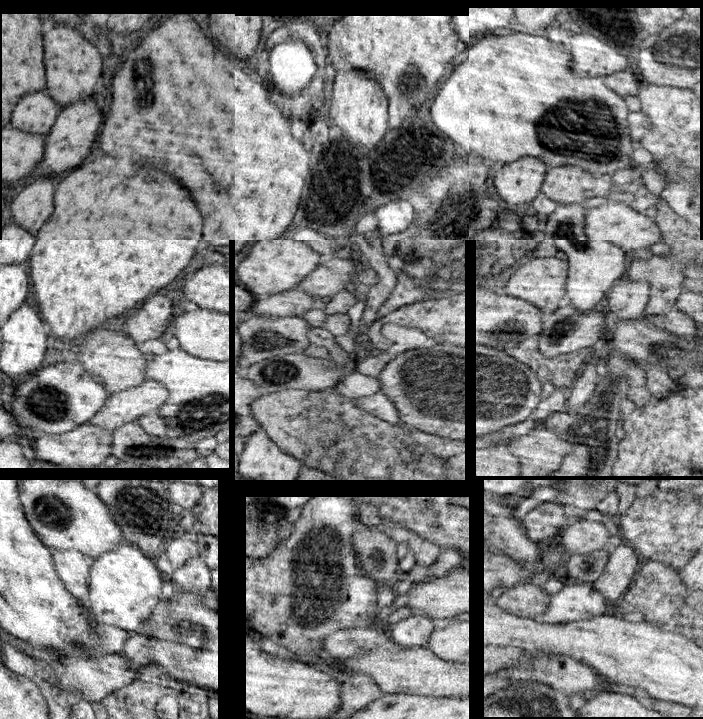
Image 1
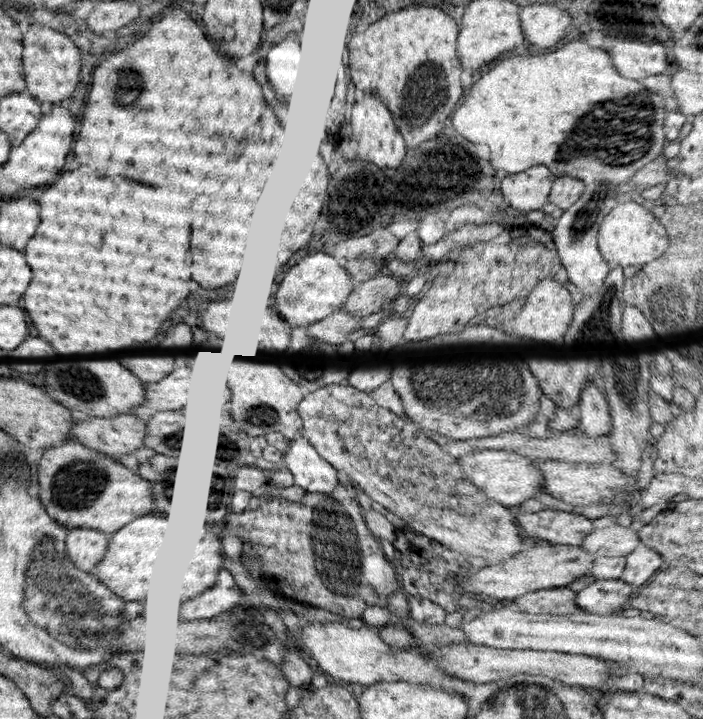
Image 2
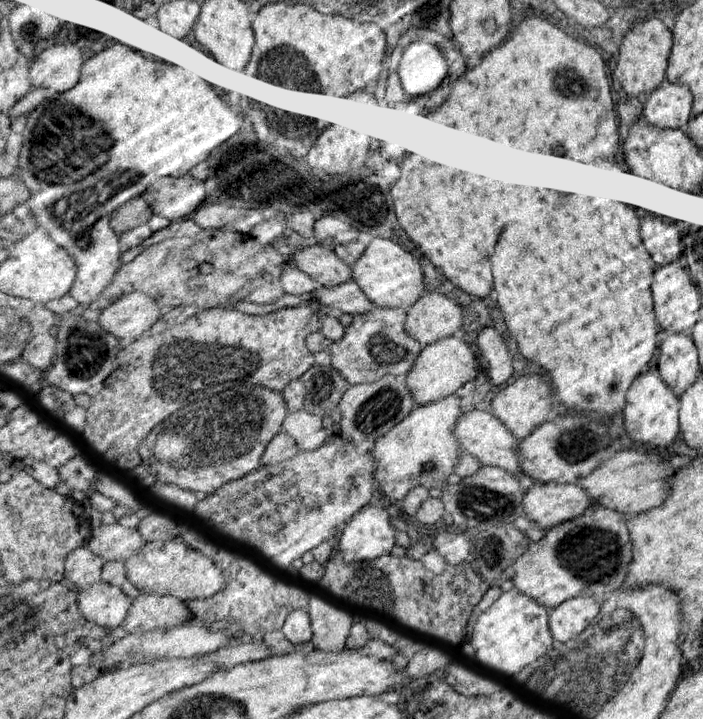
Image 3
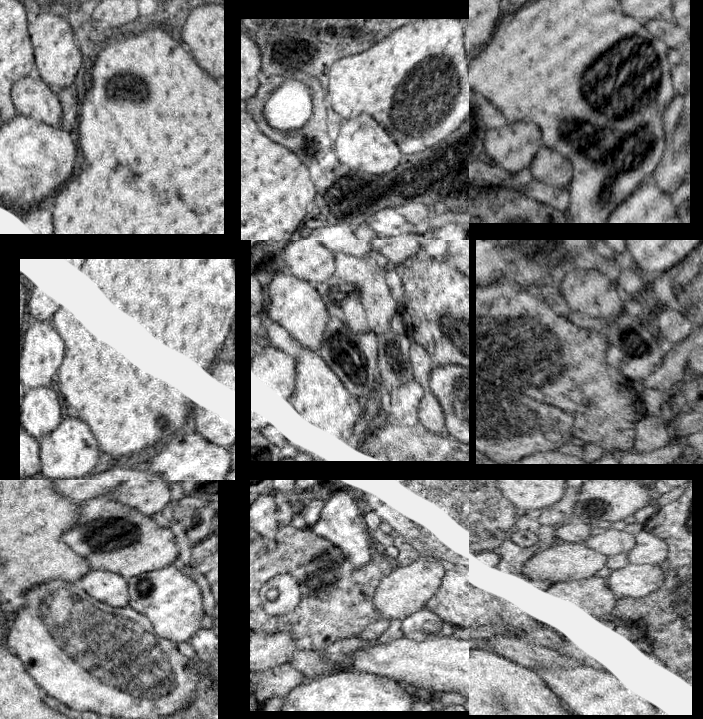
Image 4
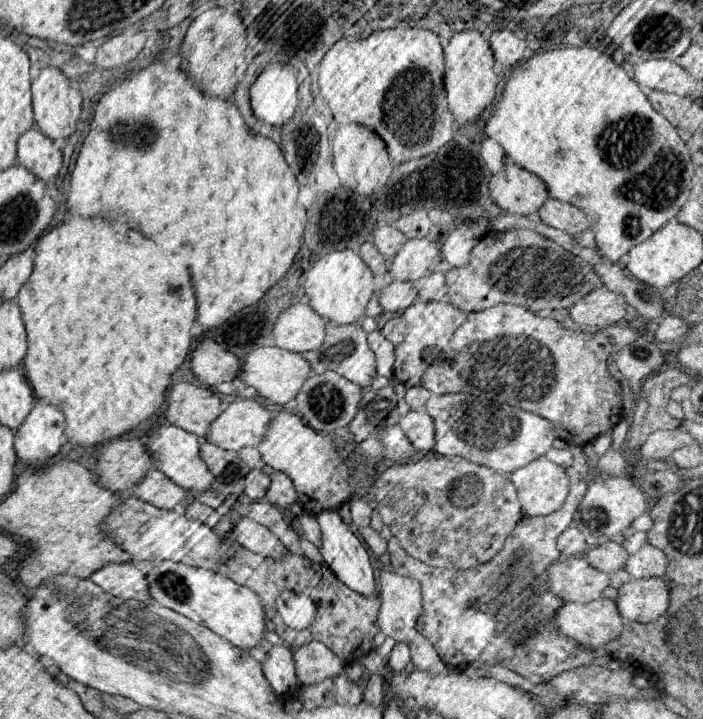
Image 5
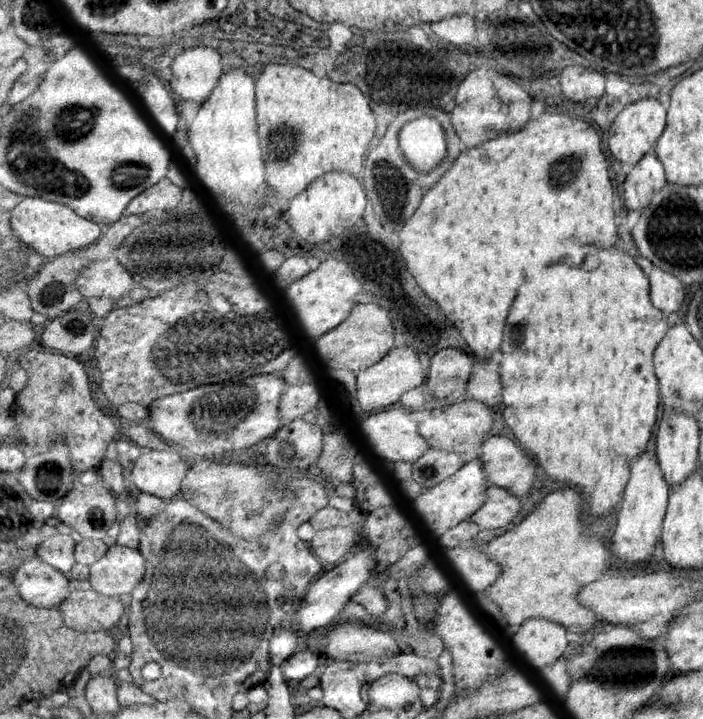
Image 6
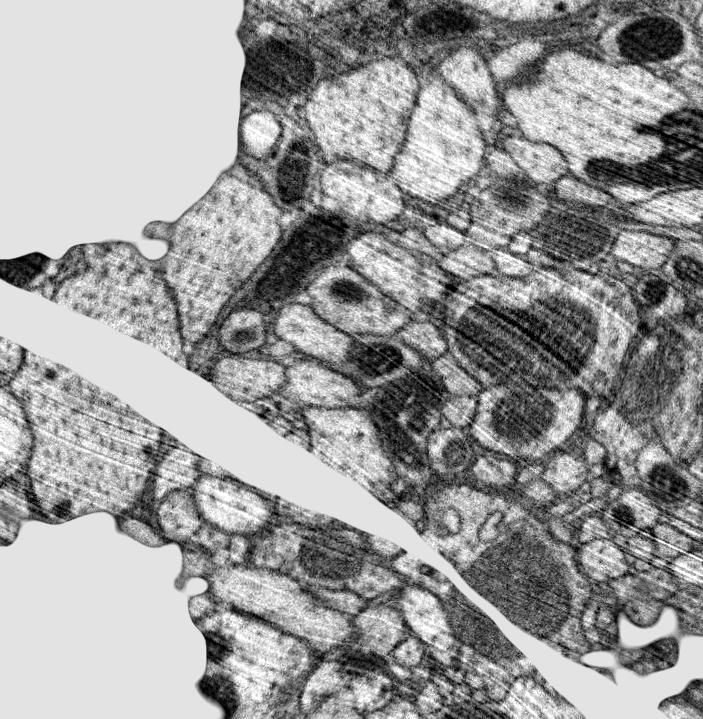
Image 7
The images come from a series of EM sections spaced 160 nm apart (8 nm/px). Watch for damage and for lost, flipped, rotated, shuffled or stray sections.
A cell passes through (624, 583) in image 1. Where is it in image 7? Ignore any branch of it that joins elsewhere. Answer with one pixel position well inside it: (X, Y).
(670, 543)

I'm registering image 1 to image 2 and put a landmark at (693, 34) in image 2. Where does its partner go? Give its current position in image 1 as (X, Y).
(666, 38)

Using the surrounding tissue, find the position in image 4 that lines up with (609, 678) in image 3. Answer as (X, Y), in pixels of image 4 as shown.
(62, 631)

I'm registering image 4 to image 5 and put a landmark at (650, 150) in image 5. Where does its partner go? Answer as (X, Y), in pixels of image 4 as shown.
(648, 86)

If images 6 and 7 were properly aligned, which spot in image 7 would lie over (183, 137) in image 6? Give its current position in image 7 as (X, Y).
(489, 111)

